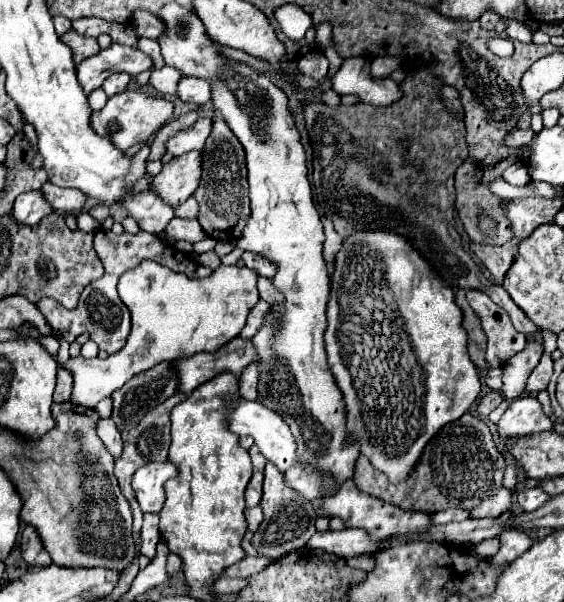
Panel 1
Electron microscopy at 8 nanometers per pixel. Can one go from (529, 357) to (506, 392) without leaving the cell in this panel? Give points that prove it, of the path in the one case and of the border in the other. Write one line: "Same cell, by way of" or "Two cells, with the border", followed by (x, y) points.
Same cell, by way of (517, 372)

